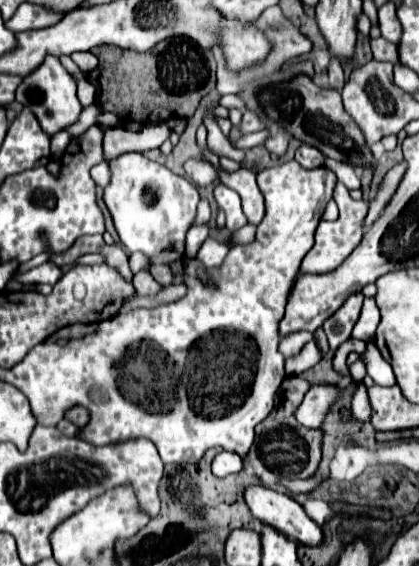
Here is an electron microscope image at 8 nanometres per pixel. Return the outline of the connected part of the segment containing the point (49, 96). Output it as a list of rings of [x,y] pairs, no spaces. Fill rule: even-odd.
[[[46,57],[44,65],[40,65],[36,73],[24,77],[24,85],[20,85],[20,89],[16,91],[16,101],[30,107],[44,133],[48,133],[50,137],[74,125],[82,113],[82,105],[76,97],[76,81],[68,75],[68,71],[60,65],[56,57]]]

